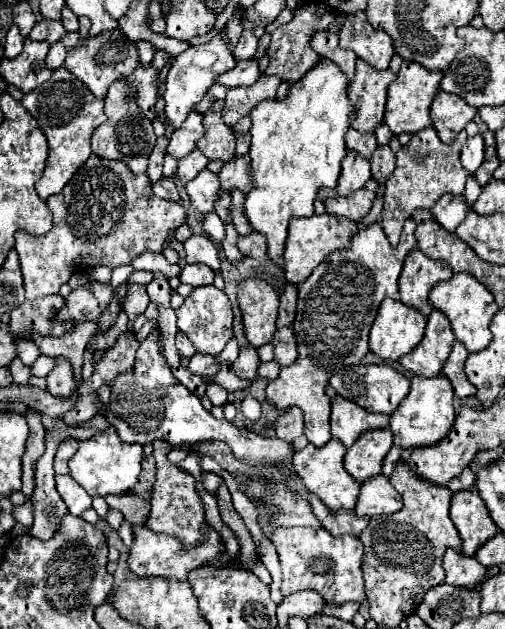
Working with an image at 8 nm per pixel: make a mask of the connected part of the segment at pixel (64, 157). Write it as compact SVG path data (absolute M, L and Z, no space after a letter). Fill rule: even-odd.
M64 67L56 69L44 85L36 87L36 91L30 91L24 95L22 105L30 111L30 115L40 123L40 129L48 137L50 153L46 161L44 175L36 183L36 191L40 199L48 199L50 195L56 195L64 189L64 185L72 179L72 175L78 171L80 165L86 163L86 159L92 155L90 151L90 135L98 125L106 121L104 115L104 101L96 99L84 83L80 83L70 71Z

